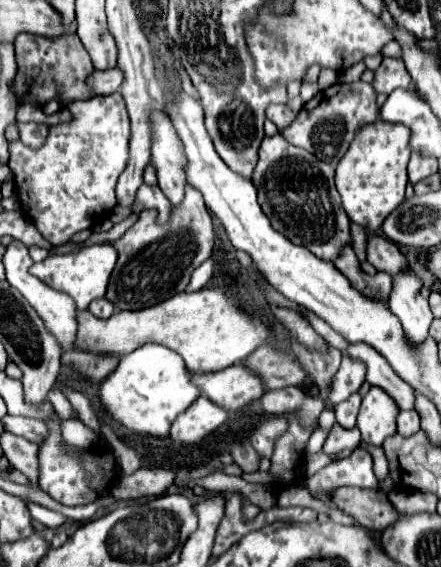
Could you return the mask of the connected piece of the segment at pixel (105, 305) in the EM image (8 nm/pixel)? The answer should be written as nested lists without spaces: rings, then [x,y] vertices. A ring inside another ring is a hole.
[[[96,299],[90,303],[90,313],[94,313],[100,319],[108,319],[114,313],[114,305],[108,299]]]

